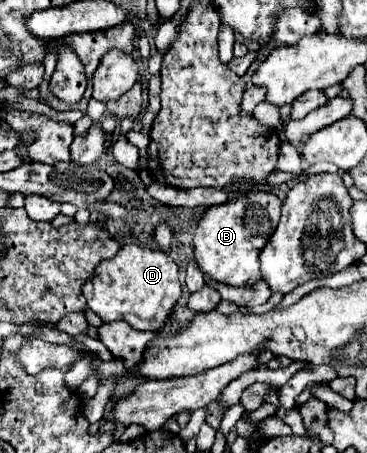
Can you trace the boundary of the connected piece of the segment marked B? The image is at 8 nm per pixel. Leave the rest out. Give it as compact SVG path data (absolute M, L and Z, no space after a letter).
M252 190L226 204L208 206L194 230L194 258L202 272L228 286L248 286L260 280L258 254L276 230L282 202L268 190Z

